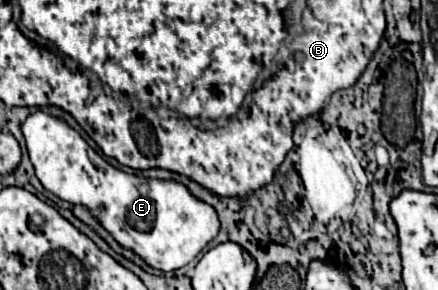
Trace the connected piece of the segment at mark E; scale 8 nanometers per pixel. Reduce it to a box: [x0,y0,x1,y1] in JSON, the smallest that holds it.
[22,110,220,272]

